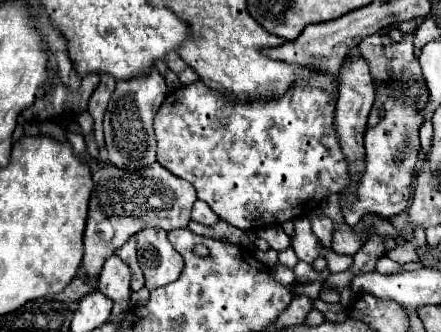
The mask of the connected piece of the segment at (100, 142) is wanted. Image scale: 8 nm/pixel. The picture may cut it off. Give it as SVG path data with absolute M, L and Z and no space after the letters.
M100 77L100 85L96 87L96 91L92 93L90 101L88 101L88 113L94 119L94 141L96 145L102 149L104 147L104 135L102 135L102 119L106 113L106 105L114 93L116 81L108 79L108 77Z

